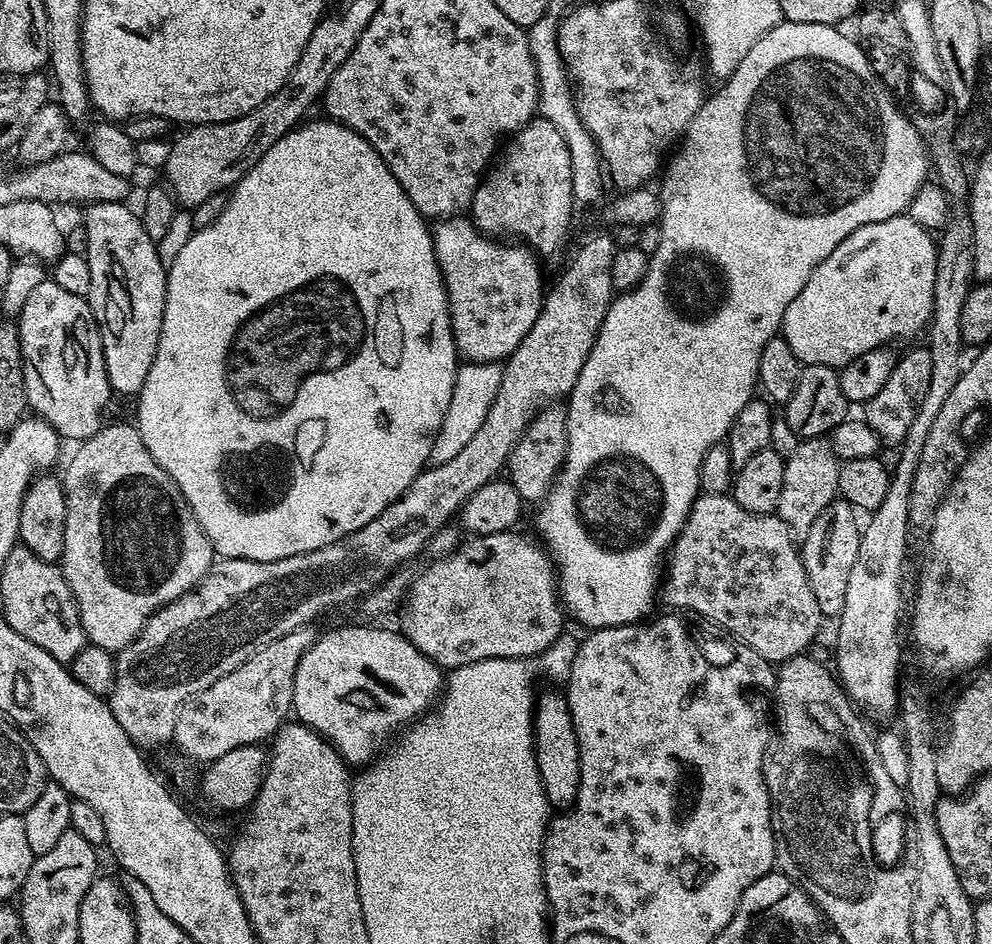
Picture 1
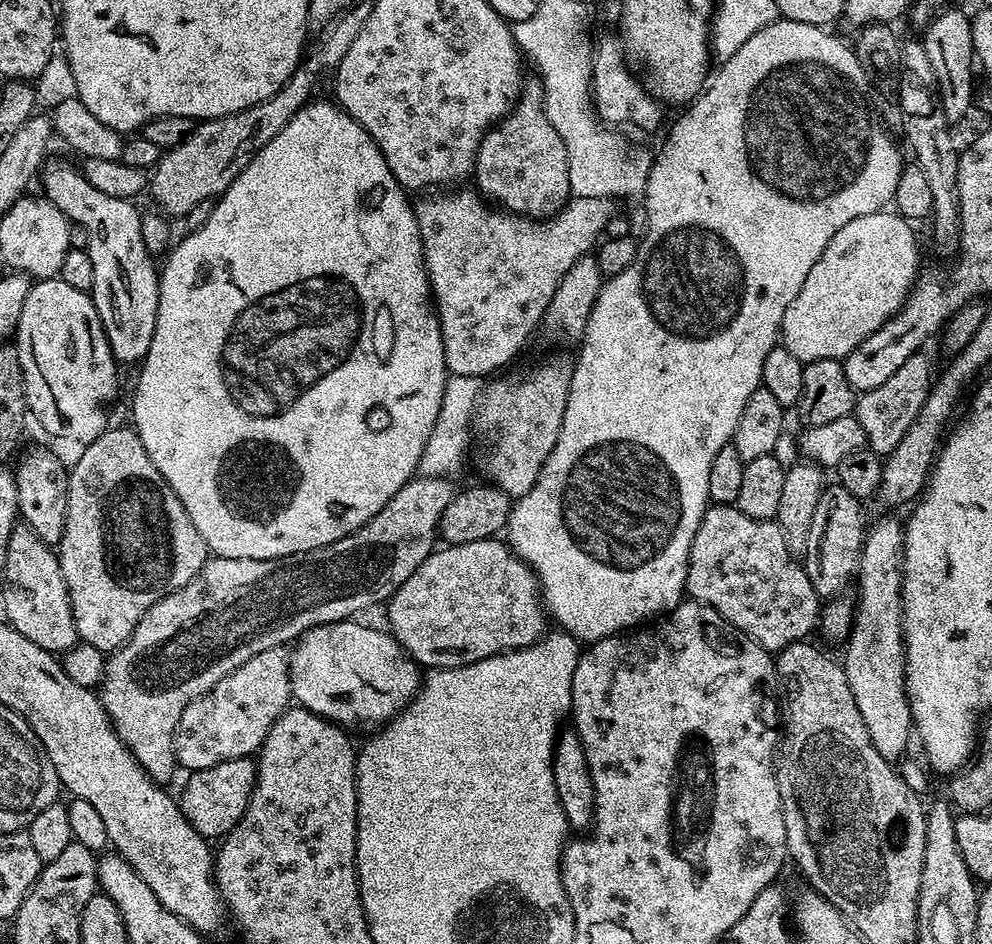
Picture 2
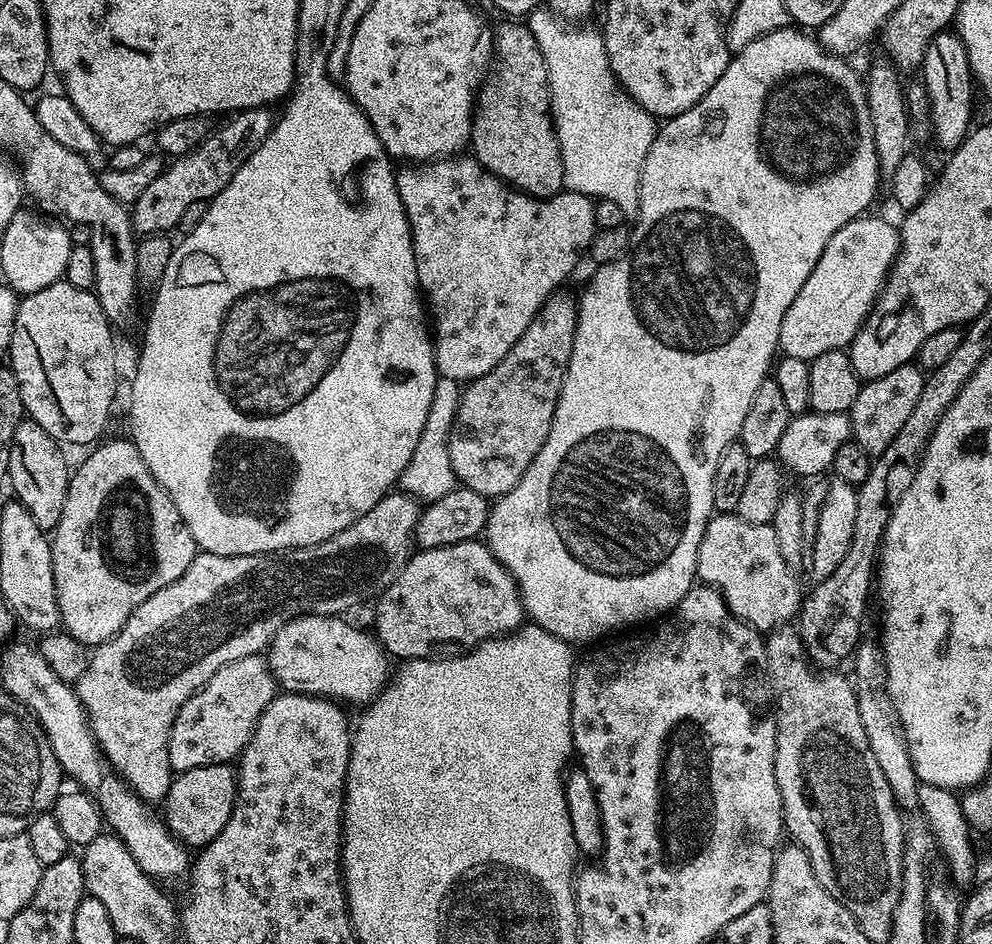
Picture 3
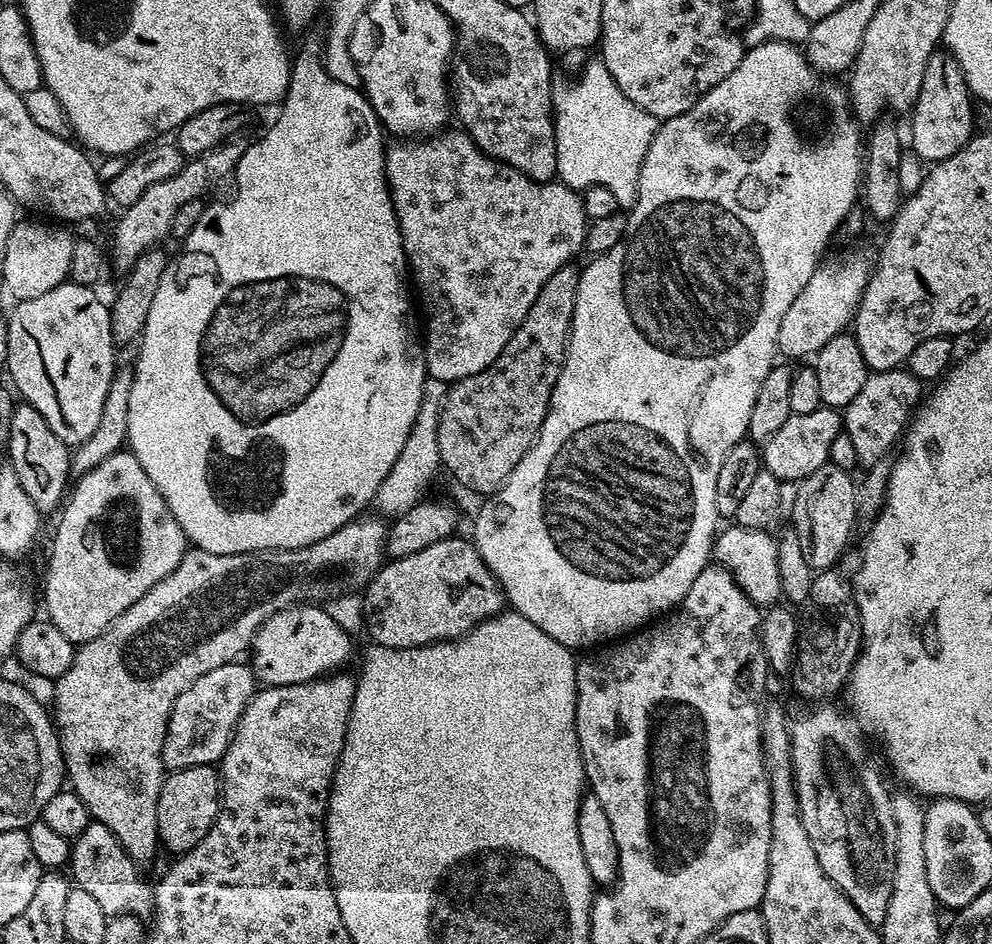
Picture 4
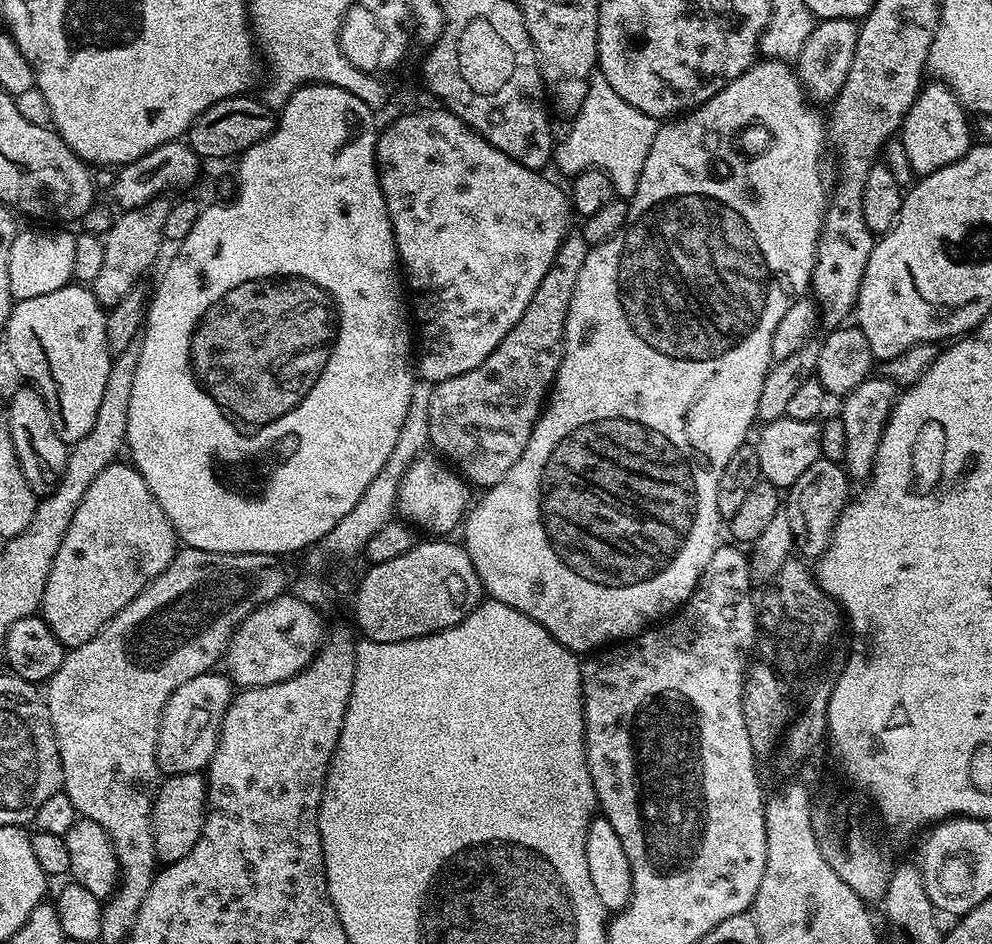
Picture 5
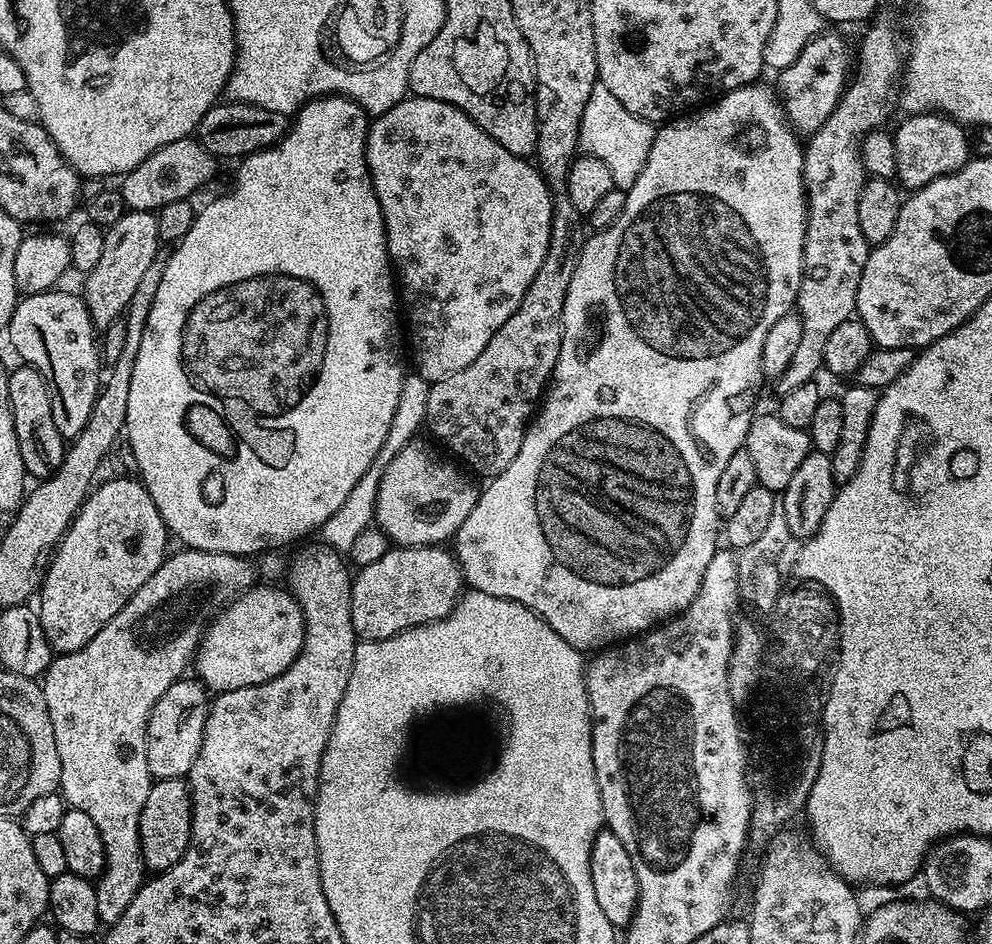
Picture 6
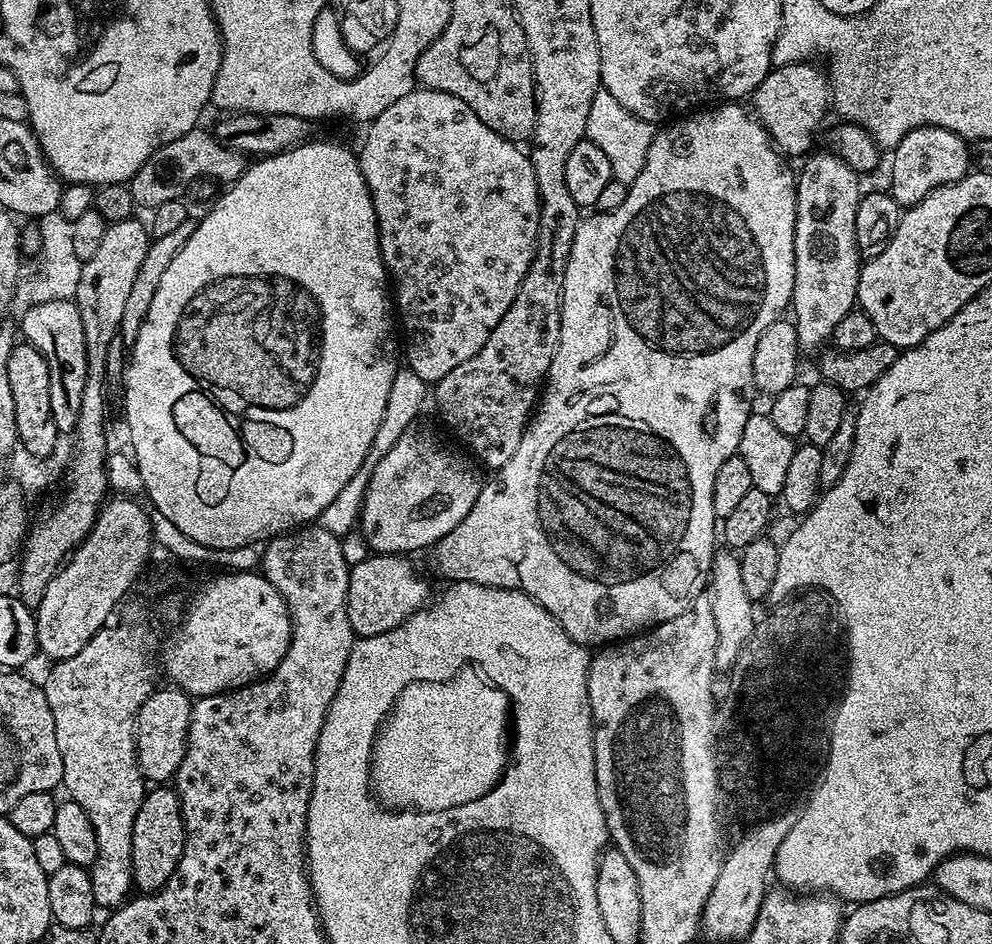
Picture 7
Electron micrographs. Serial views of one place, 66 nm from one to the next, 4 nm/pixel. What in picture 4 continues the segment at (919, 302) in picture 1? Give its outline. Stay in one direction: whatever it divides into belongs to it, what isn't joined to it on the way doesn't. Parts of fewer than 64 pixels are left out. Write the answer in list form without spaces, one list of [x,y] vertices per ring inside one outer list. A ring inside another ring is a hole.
[[[856,252],[821,262],[814,274],[810,274],[810,282],[802,286],[802,294],[798,294],[798,298],[794,298],[790,305],[790,310],[786,310],[782,326],[778,326],[776,347],[779,355],[812,358],[818,350],[822,350],[822,346],[826,346],[826,342],[830,342],[830,338],[841,335],[847,329],[844,327],[853,323],[869,275],[869,261],[867,264]]]

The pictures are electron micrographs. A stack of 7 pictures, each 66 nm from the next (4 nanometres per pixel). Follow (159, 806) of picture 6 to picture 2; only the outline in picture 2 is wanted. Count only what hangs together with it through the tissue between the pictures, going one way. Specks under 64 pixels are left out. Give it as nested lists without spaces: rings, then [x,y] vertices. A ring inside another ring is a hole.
[[[243,756],[230,762],[218,762],[206,770],[198,770],[187,777],[178,803],[186,822],[205,838],[223,838],[242,818],[250,794],[256,785],[256,760]]]

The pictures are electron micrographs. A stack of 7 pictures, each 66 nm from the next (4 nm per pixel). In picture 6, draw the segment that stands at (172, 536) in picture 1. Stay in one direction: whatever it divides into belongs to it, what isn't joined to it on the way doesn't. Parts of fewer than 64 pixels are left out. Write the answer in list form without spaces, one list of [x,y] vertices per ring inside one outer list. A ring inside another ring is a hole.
[[[116,476],[105,484],[97,483],[72,519],[72,525],[56,545],[38,589],[42,630],[46,630],[46,638],[53,653],[73,652],[86,646],[86,642],[90,642],[90,638],[94,638],[94,634],[98,634],[98,630],[102,630],[102,626],[106,626],[106,622],[110,622],[110,618],[114,618],[114,614],[118,614],[118,610],[130,602],[138,586],[142,586],[146,578],[150,578],[150,574],[162,566],[165,556],[170,552],[168,540],[170,533],[164,525],[162,514],[158,514],[154,498],[150,498],[139,479]]]

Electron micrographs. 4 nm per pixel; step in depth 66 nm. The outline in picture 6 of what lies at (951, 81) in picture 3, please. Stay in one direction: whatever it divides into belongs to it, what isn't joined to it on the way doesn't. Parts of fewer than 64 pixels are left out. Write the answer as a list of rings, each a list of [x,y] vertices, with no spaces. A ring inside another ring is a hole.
[[[917,112],[904,119],[908,120],[894,128],[894,139],[898,158],[895,179],[905,189],[915,190],[926,186],[934,182],[934,178],[957,172],[963,164],[968,163],[968,136],[964,133],[967,131],[951,116],[939,112]]]

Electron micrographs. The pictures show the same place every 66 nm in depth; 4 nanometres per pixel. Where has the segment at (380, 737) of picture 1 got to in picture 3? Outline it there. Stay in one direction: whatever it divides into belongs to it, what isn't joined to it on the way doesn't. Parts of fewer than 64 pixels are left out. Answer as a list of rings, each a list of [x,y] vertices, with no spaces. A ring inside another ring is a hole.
[[[299,616],[286,622],[286,626],[278,630],[276,639],[267,649],[266,659],[277,685],[282,686],[283,691],[297,692],[307,696],[327,696],[329,700],[337,701],[344,706],[371,704],[372,699],[380,693],[380,689],[390,679],[390,668],[388,672],[390,657],[380,647],[380,641],[375,635],[368,633],[367,636],[362,629],[347,624],[340,616]]]

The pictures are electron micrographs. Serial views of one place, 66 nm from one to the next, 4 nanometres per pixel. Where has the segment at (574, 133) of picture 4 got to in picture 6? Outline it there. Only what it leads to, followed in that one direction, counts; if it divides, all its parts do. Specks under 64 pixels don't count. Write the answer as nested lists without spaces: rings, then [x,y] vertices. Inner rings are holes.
[[[597,82],[594,90],[590,90],[590,98],[582,114],[578,148],[585,156],[601,159],[613,175],[615,187],[627,190],[638,182],[638,174],[642,174],[642,166],[646,166],[646,158],[650,158],[652,153],[656,133],[653,121],[630,114],[630,110],[626,110],[626,106],[622,106],[622,102],[618,102],[604,84]]]

